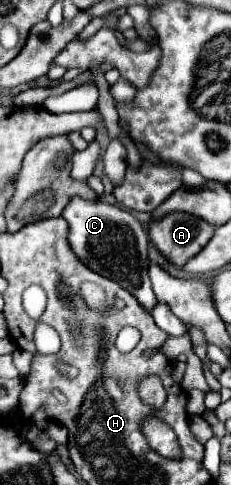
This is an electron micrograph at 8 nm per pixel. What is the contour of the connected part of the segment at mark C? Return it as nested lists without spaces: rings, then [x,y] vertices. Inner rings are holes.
[[[72,198],[62,212],[62,218],[68,222],[68,242],[78,260],[86,266],[90,266],[94,272],[118,282],[122,288],[126,288],[130,294],[138,298],[138,302],[152,310],[156,304],[150,278],[146,274],[148,270],[148,232],[138,222],[136,216],[130,212],[106,204],[102,200],[86,202],[82,198]]]

